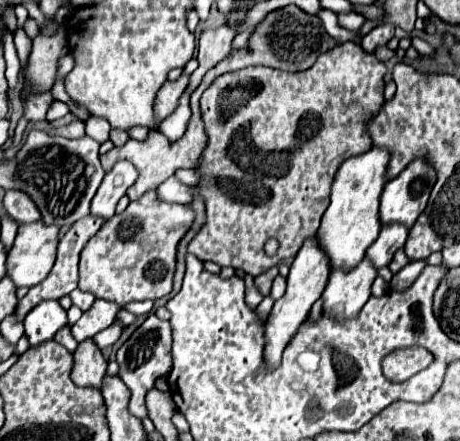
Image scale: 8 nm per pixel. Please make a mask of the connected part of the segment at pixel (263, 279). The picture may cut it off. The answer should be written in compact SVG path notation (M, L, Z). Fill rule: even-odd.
M275 266L275 268L263 272L263 274L259 274L259 276L255 278L255 286L261 290L263 296L269 296L269 292L271 292L271 280L275 280L277 274L279 274L279 270L277 270L277 266Z

